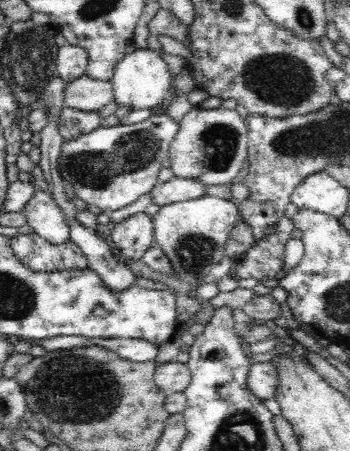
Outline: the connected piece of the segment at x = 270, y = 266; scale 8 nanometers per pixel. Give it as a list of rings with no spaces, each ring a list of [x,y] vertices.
[[[283,215],[275,233],[256,240],[253,247],[235,259],[230,272],[232,277],[239,280],[255,277],[258,281],[275,279],[275,275],[283,269],[283,253],[293,228],[293,221]]]

